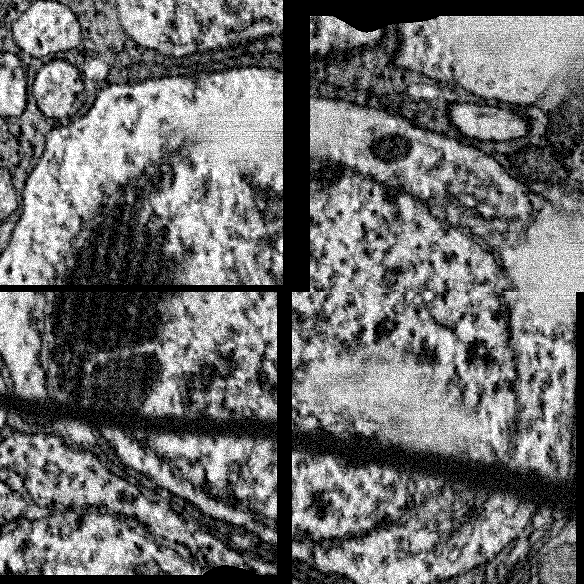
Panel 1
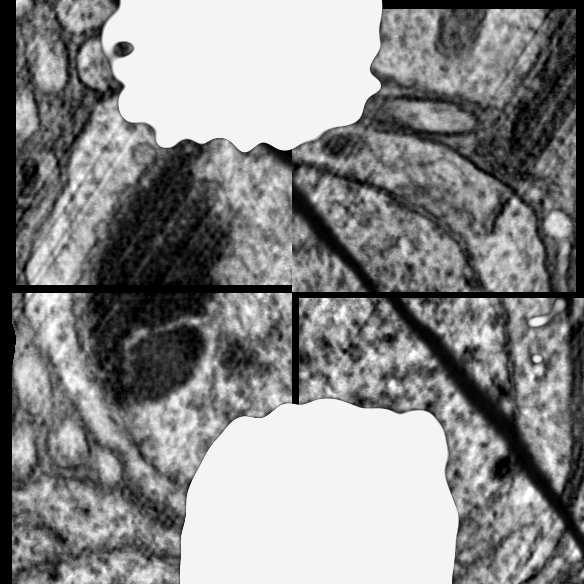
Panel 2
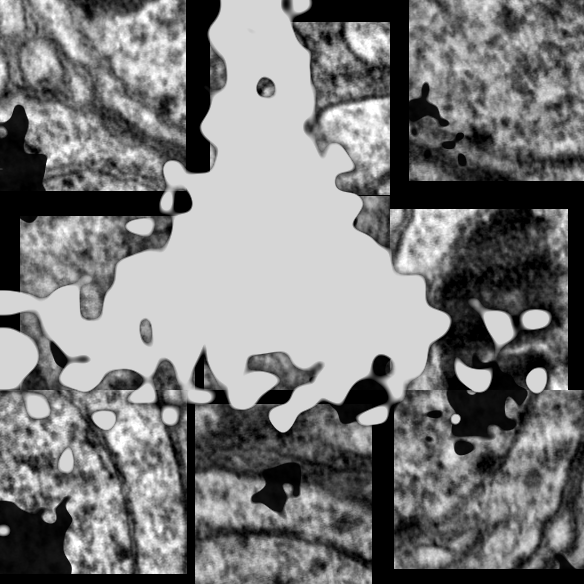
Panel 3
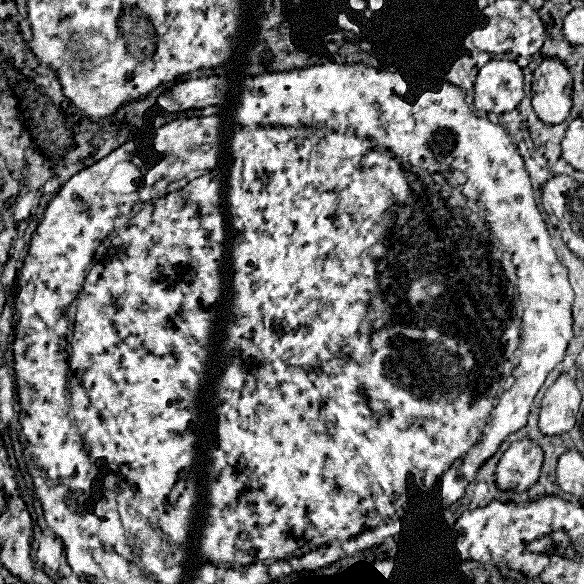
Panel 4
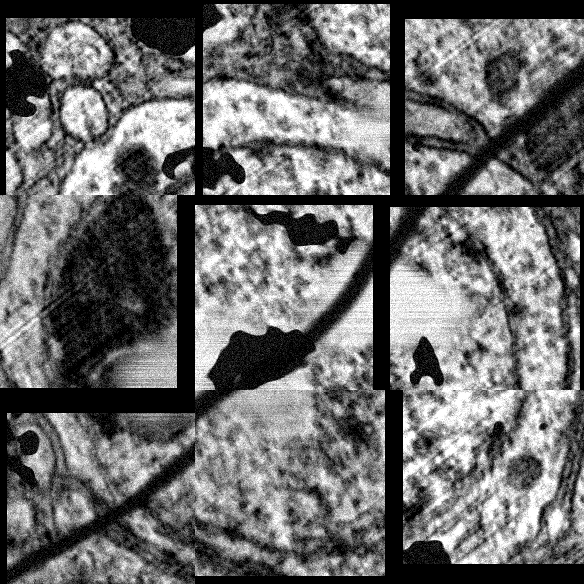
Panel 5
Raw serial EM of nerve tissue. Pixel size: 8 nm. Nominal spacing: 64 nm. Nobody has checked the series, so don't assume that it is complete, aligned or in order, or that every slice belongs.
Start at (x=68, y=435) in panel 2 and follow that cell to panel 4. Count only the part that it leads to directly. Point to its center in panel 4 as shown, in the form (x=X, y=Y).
(x=519, y=468)

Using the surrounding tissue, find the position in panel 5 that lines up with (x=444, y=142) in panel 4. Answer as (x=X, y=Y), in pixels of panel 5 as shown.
(x=135, y=167)

